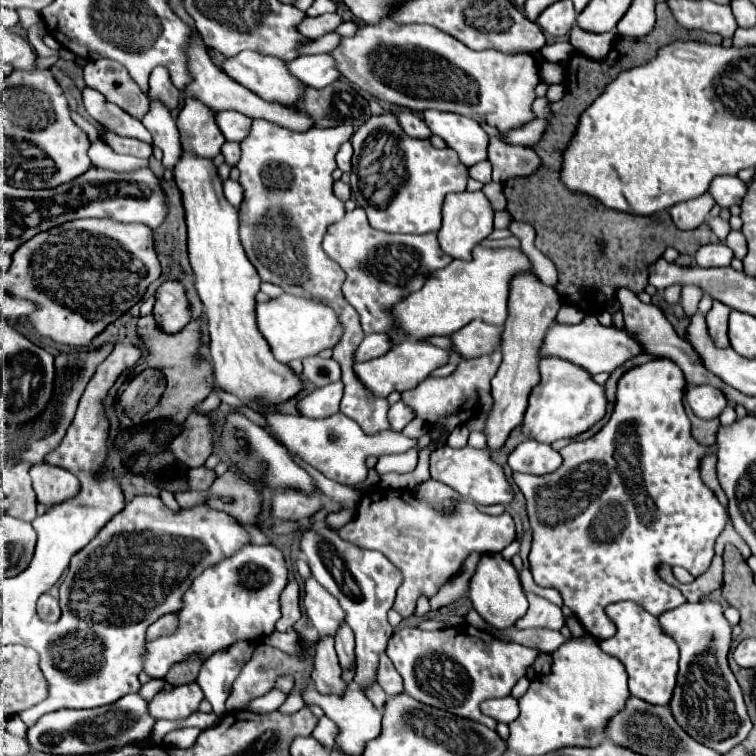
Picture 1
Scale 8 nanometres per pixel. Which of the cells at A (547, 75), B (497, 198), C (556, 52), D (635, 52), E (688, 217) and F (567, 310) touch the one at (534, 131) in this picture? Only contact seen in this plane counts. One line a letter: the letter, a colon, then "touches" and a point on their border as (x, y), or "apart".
A: apart
B: apart
C: apart
D: touches (543, 133)
E: apart
F: apart

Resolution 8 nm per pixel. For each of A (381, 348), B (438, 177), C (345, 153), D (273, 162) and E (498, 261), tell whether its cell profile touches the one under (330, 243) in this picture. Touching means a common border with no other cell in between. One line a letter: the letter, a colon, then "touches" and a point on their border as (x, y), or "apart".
A: touches (377, 333)
B: touches (391, 232)
C: apart
D: touches (344, 273)
E: touches (415, 291)

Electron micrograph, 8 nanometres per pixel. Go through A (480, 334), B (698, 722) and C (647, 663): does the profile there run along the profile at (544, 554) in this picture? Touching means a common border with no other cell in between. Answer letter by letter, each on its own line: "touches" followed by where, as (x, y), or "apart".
A: apart
B: touches (672, 609)
C: touches (611, 619)

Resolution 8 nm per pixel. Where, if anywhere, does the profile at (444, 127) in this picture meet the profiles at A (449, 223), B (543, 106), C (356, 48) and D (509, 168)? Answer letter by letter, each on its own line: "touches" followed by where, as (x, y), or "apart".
A: apart
B: apart
C: touches (453, 112)
D: touches (487, 147)

